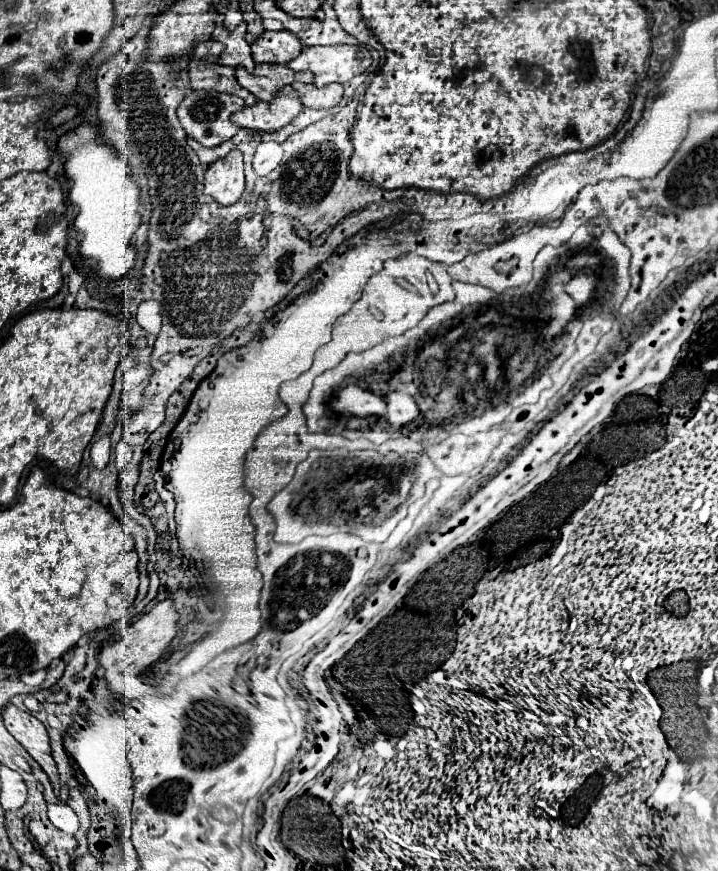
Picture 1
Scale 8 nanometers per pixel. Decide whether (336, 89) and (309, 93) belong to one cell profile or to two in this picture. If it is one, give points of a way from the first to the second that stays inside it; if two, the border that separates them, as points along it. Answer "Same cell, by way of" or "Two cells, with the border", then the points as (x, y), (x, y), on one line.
Same cell, by way of (321, 100)

